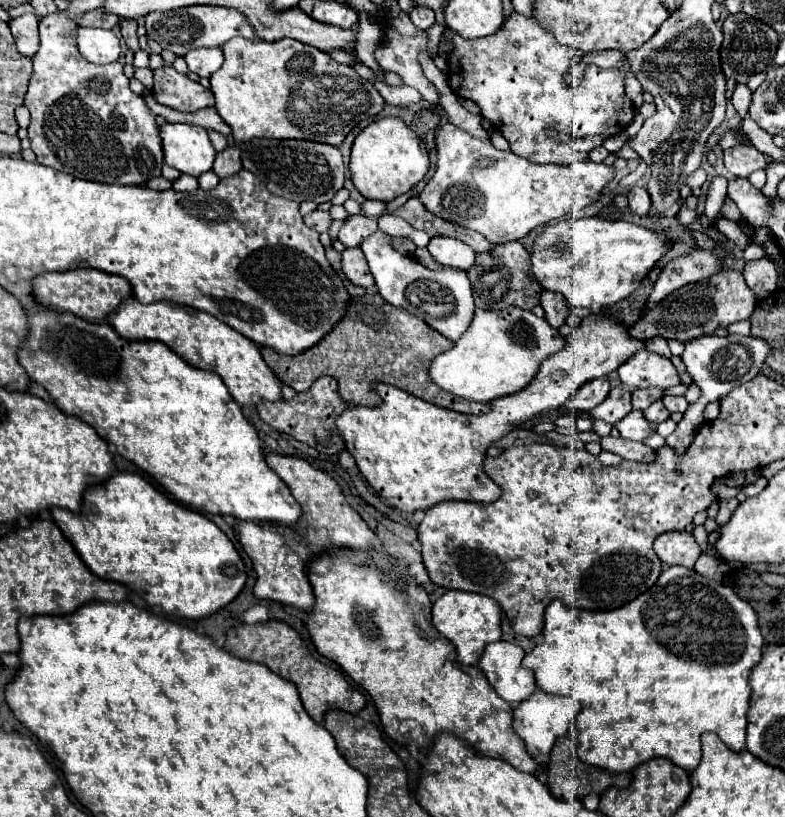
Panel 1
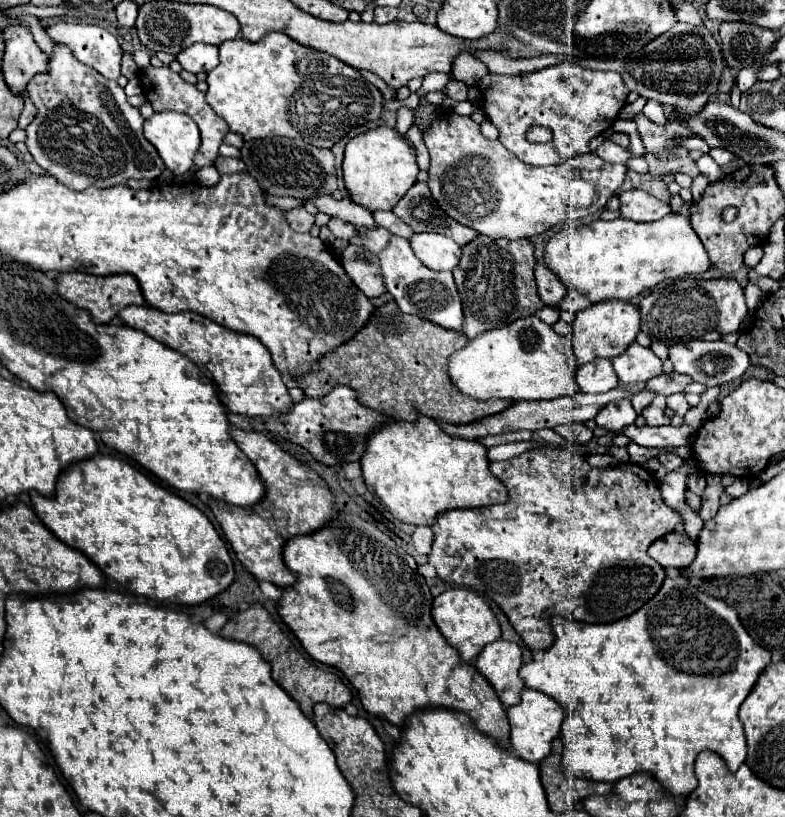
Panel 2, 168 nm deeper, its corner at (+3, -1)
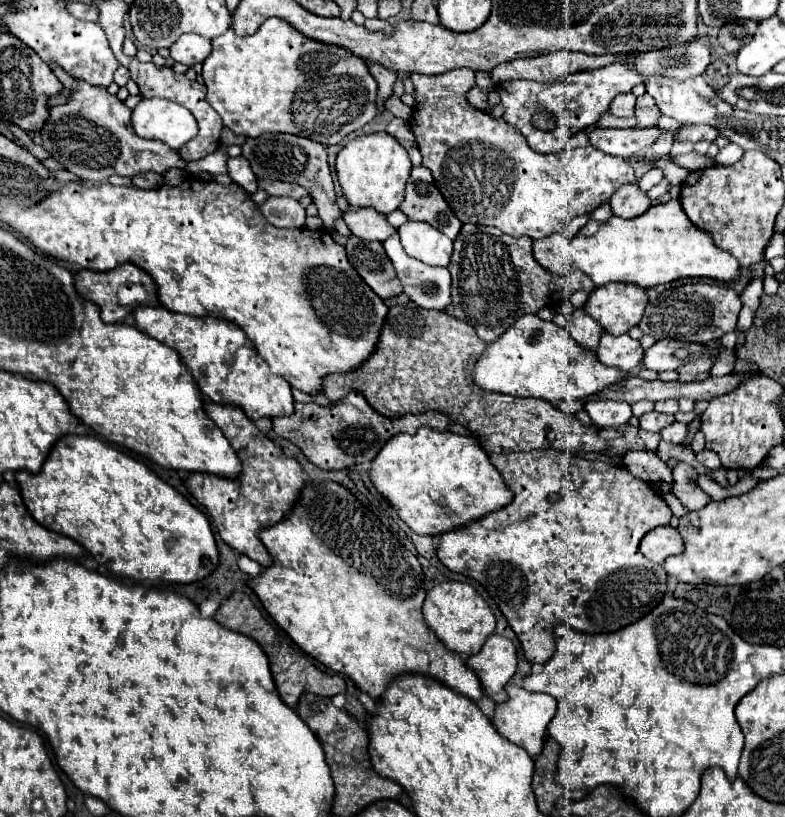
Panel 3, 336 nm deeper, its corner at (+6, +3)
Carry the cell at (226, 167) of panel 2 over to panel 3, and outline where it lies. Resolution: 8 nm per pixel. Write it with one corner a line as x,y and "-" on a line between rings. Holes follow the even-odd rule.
244,156
228,158
228,176
236,184
240,184
248,194
254,194
258,188
256,176
250,172
250,164
248,164
248,160
244,160

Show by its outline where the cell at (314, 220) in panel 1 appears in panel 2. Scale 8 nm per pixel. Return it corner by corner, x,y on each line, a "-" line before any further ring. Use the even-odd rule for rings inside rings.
303,206
301,208
293,208
293,210
287,210
285,212
285,218
287,218
287,224
295,232
309,232
311,226
315,224
315,216
309,214

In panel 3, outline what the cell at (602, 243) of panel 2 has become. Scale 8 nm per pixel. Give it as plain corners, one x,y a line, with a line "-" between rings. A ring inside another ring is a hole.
679,199
656,204
642,216
630,220
618,216
610,216
604,222
588,220
588,224
568,242
564,262
590,276
596,286
604,286
608,282
624,282
650,288
688,276
704,276
730,282
738,278
740,272
738,260
732,254
714,248
712,240
700,232
688,220
688,216
684,216

